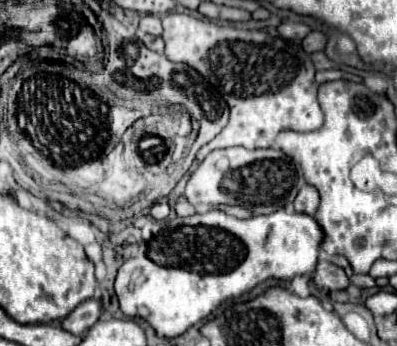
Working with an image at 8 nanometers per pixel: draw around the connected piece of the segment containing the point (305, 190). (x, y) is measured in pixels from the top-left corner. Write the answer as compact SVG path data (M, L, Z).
M305 184L295 198L295 210L313 216L317 212L317 206L319 206L319 192L315 190L315 186Z

